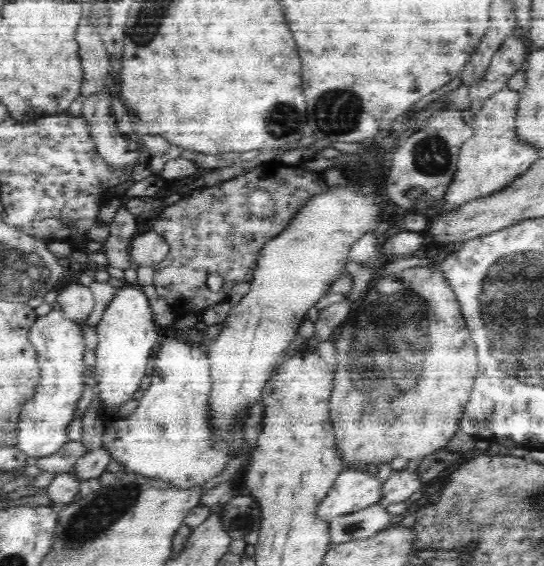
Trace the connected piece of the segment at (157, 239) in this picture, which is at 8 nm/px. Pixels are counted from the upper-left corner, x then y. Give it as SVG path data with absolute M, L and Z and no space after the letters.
M146 232L131 240L129 253L135 267L156 267L169 253L169 245L158 233Z

